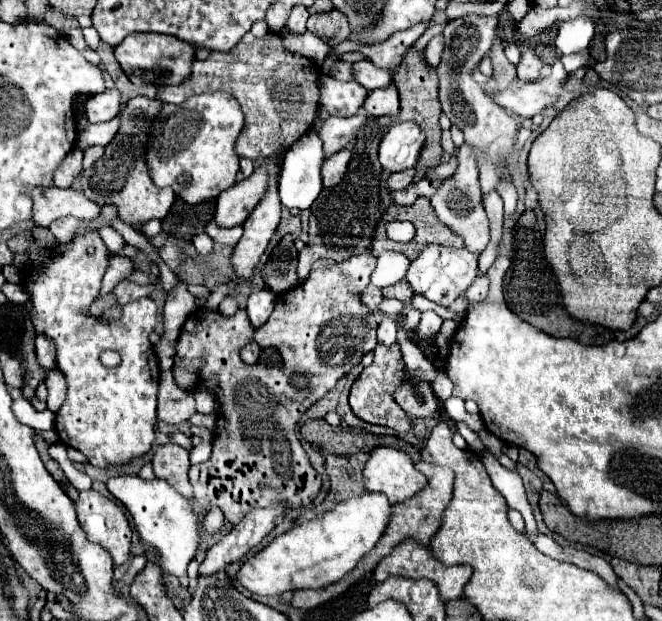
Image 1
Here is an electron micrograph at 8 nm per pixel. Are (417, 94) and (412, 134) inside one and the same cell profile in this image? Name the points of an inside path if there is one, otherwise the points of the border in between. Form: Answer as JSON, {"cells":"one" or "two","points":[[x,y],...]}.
{"cells":"two","points":[[397,119],[399,121],[419,124],[423,128],[425,142],[414,168]]}

